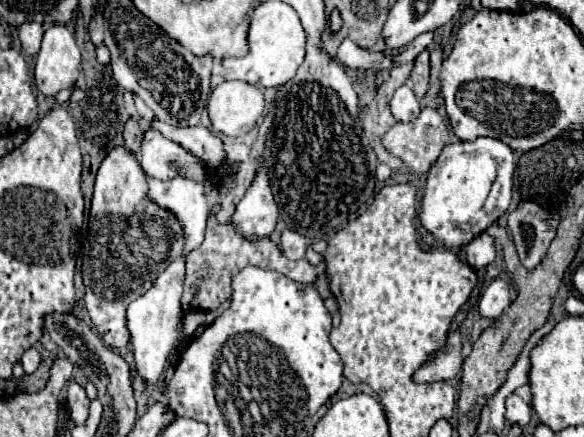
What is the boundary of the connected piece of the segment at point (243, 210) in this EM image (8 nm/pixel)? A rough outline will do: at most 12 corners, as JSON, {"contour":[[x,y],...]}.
{"contour":[[266,166],[232,216],[248,238],[270,236],[278,208]]}

